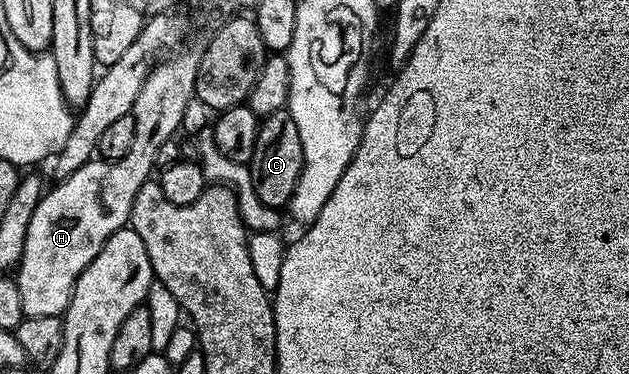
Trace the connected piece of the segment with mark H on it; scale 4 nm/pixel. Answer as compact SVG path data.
M178 54L175 58L170 58L167 62L159 61L151 70L150 74L144 80L144 84L140 88L140 96L136 96L136 104L132 111L136 120L136 136L132 139L132 148L128 148L128 156L124 156L118 162L108 162L105 160L91 160L86 162L76 172L72 172L72 176L61 179L57 184L43 193L42 199L36 204L36 212L32 212L32 220L28 224L28 236L24 240L24 256L22 263L16 268L16 281L20 288L20 300L24 300L24 312L27 318L39 318L40 316L62 316L65 315L70 297L74 291L76 280L80 276L80 272L84 272L84 268L88 268L88 264L92 264L92 260L96 260L96 256L100 252L100 248L104 248L104 244L109 238L123 229L130 221L130 213L132 212L132 204L136 200L136 192L140 192L140 188L151 177L150 173L155 173L156 152L160 152L160 144L164 144L164 140L174 138L175 135L182 130L182 121L184 120L184 112L188 108L188 104L195 101L194 85L196 84L196 76L198 75L198 59L199 55L195 54Z

